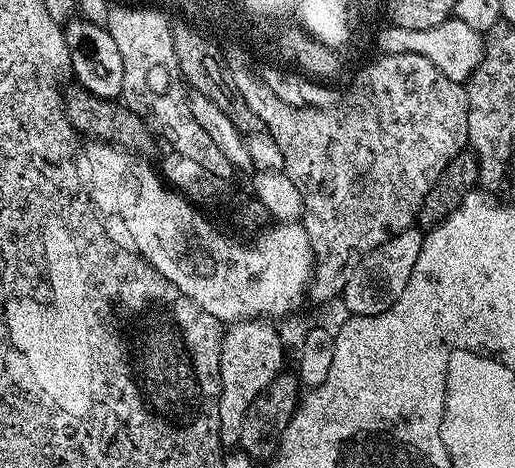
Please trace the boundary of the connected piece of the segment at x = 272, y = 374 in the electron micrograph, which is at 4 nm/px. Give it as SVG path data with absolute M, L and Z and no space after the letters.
M245 319L225 328L220 353L220 437L219 444L226 449L240 444L240 429L244 425L244 413L257 395L263 394L276 376L283 374L282 339L273 322Z

